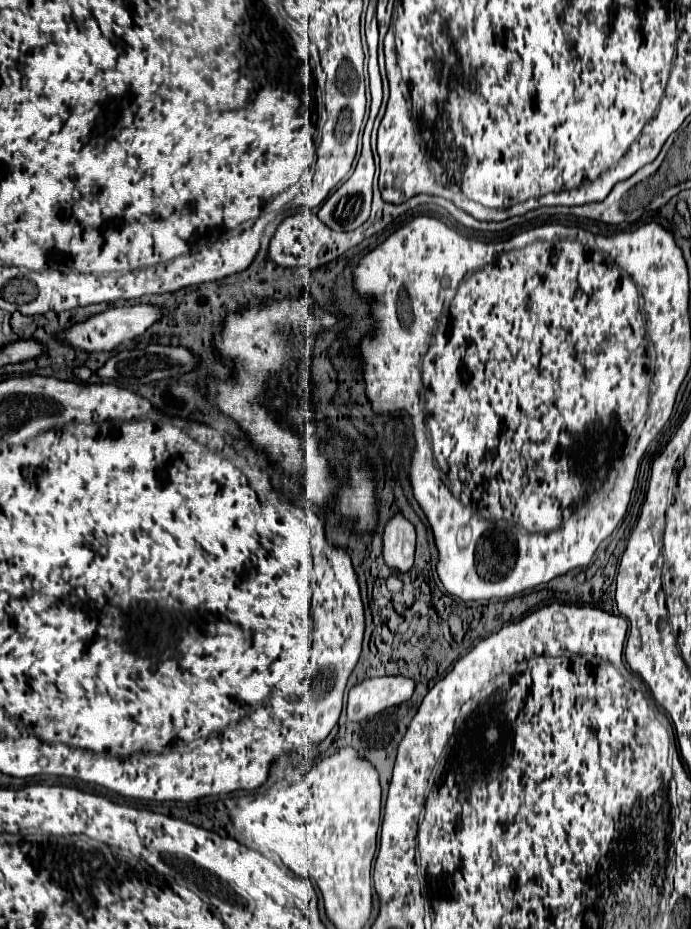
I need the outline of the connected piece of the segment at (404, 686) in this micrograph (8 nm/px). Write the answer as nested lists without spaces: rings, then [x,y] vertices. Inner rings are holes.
[[[373,677],[351,687],[347,697],[347,717],[349,721],[361,721],[365,717],[377,715],[379,711],[399,705],[413,695],[415,683],[411,679],[397,677]]]

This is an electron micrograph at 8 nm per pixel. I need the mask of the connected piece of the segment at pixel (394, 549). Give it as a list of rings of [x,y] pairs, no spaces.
[[[395,515],[383,529],[383,557],[385,563],[405,573],[413,567],[415,555],[415,527],[403,517]]]

